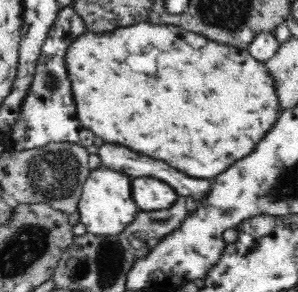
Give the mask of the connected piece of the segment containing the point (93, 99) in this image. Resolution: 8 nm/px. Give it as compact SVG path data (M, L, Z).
M137 23L137 25L119 26L111 31L94 32L85 31L75 36L67 46L65 52L65 65L70 80L70 90L75 102L78 123L93 136L99 137L105 143L119 143L125 145L141 155L161 159L169 163L171 167L191 175L195 178L214 178L224 173L237 159L242 159L253 152L253 147L260 143L263 135L268 133L276 123L279 116L277 98L274 92L273 82L264 68L263 63L255 59L246 50L227 47L209 41L203 35L195 35L191 31L185 31L181 27L173 25L153 25L153 23Z

